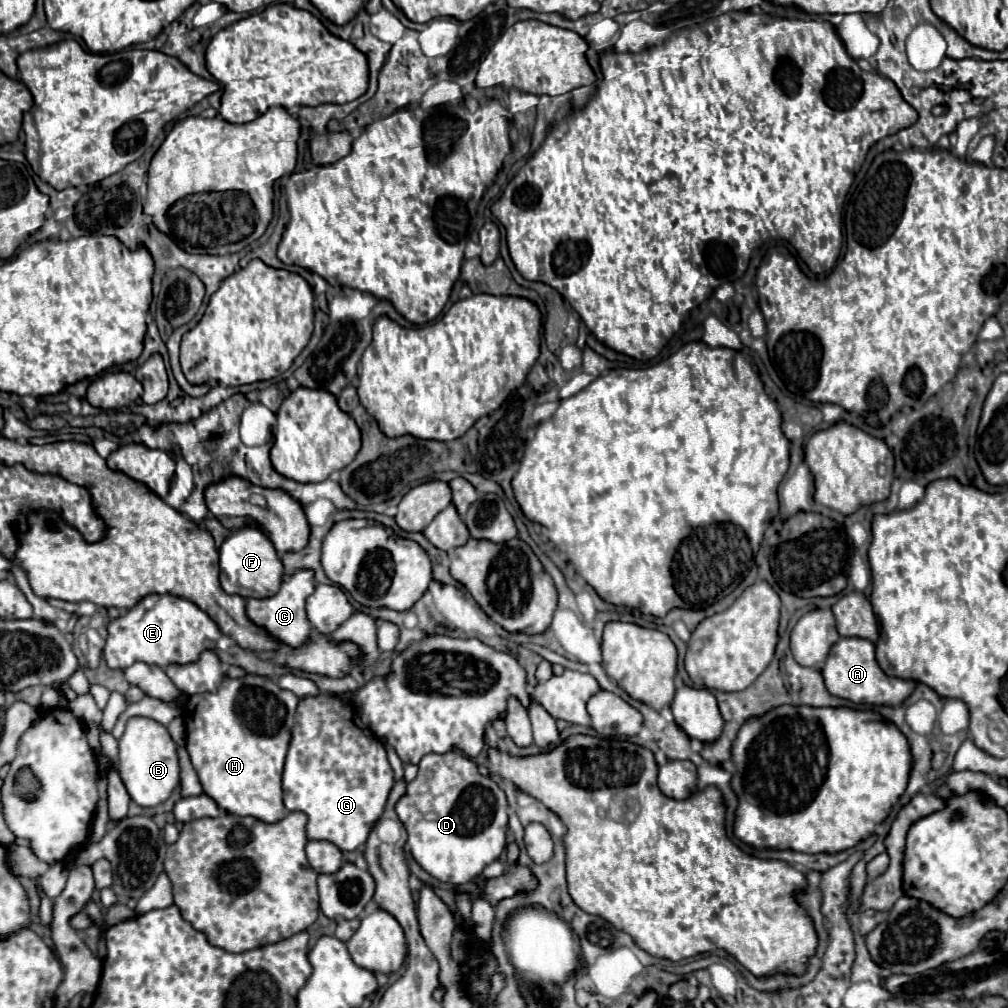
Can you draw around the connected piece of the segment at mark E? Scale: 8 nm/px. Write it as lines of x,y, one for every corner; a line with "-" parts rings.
147,595
125,615
109,623
105,661
111,669
127,669
137,661
167,667
171,663
193,663
205,649
215,649
221,631
215,621
195,603
175,595

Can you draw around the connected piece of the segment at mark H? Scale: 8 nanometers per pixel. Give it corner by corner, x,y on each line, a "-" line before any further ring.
245,675
239,679
225,677
217,693
191,695
185,703
185,729
187,729
187,751
191,763
199,775
203,791
217,801
219,807
233,815
251,815
265,823
275,823
287,813
281,795
281,773
285,753
291,739
293,715
299,699
295,693
281,689
275,681
259,675

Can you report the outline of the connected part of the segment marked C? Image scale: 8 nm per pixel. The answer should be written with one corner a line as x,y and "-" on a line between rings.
295,569
291,575
285,575
281,589
273,597
247,599
249,619
257,625
263,625
273,637
277,637
279,641
283,641
291,647
299,647
299,645
307,643
307,639
311,635
311,623
309,623
307,613
305,613
305,601
315,591
313,577
315,577
313,569

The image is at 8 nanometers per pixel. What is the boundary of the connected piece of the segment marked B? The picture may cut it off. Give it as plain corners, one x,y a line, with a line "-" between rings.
131,717
125,733
119,739
119,775
127,787
129,797
141,807
155,807
169,799
179,785
179,757
177,747
161,723
147,717

